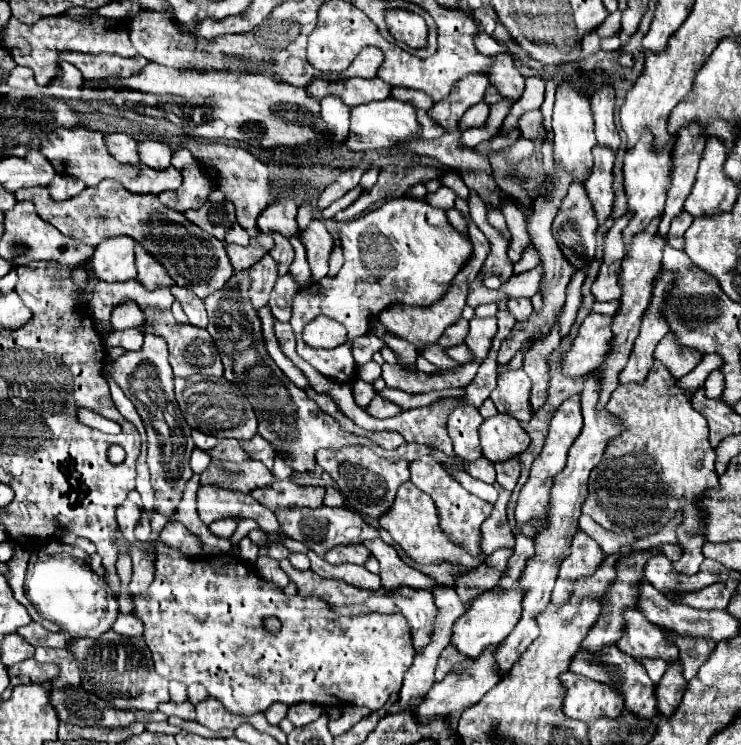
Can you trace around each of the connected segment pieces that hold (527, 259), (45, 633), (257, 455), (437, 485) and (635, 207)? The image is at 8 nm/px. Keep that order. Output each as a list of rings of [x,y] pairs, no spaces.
[[[528,244],[528,248],[522,254],[522,258],[514,264],[514,274],[520,274],[520,272],[526,272],[526,270],[534,268],[538,262],[540,262],[538,252],[532,248],[532,244]]]
[[[30,622],[28,626],[20,628],[18,634],[22,634],[32,646],[44,646],[44,648],[66,648],[68,646],[68,634],[64,632],[50,632],[38,622]]]
[[[256,434],[254,438],[244,440],[242,446],[244,446],[244,450],[250,454],[250,458],[260,460],[260,462],[264,462],[268,468],[272,468],[274,458],[276,458],[276,450],[272,448],[272,444],[270,444],[268,440],[264,440],[262,436]]]
[[[422,456],[418,460],[409,463],[410,480],[426,494],[430,494],[430,498],[436,502],[438,510],[440,510],[440,520],[444,530],[448,530],[448,534],[452,536],[452,542],[460,542],[460,546],[464,546],[468,552],[478,554],[478,540],[480,540],[480,524],[488,518],[488,514],[492,512],[492,504],[480,500],[478,496],[470,494],[468,490],[464,490],[460,486],[460,482],[446,470],[446,466],[442,462],[436,462],[436,458],[432,456]]]
[[[644,134],[638,146],[632,148],[632,152],[628,152],[624,158],[624,190],[628,200],[628,212],[632,214],[628,226],[624,228],[626,250],[632,248],[634,236],[646,230],[648,224],[660,216],[660,210],[664,210],[664,194],[668,192],[668,150],[662,150],[660,154],[652,154],[652,148],[648,146],[650,140],[652,134]]]

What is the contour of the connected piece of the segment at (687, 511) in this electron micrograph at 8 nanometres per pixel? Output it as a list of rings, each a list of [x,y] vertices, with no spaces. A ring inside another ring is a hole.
[[[654,362],[648,372],[648,378],[640,386],[618,386],[606,406],[608,412],[616,414],[622,426],[620,436],[612,438],[604,450],[600,464],[590,472],[588,496],[582,504],[582,514],[588,514],[602,528],[616,534],[656,534],[662,526],[666,526],[678,512],[682,514],[682,522],[678,526],[678,546],[682,548],[680,560],[672,566],[678,574],[694,576],[704,560],[702,544],[706,540],[706,518],[708,514],[700,508],[702,492],[718,486],[716,474],[716,454],[708,442],[708,422],[702,414],[698,414],[690,406],[690,394],[676,388],[676,380],[668,370]]]

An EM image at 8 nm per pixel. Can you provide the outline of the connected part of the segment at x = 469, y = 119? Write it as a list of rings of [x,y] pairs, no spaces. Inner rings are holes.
[[[478,102],[464,114],[460,126],[462,128],[482,127],[488,120],[488,114],[490,114],[490,106],[486,102]]]

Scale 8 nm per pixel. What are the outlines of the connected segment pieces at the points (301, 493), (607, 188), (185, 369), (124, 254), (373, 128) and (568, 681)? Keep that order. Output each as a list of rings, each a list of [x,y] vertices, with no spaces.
[[[276,480],[264,488],[254,488],[250,492],[258,502],[276,510],[280,506],[310,506],[320,508],[324,506],[324,488],[314,486],[298,486],[292,480]]]
[[[596,144],[592,150],[594,166],[586,178],[586,192],[592,200],[592,206],[598,214],[598,222],[604,222],[612,212],[612,166],[614,166],[614,150],[608,146]]]
[[[164,312],[164,314],[156,316],[154,330],[156,330],[156,334],[164,336],[166,342],[168,342],[170,366],[174,370],[174,376],[188,378],[188,376],[192,376],[196,372],[202,372],[204,376],[216,376],[216,378],[220,378],[224,374],[224,368],[222,368],[222,362],[220,362],[220,354],[216,352],[214,340],[212,340],[212,336],[206,330],[190,326],[190,324],[180,326],[180,324],[174,322],[174,318],[172,318],[170,312]]]
[[[128,236],[110,238],[96,246],[92,256],[94,272],[104,282],[124,282],[136,278],[134,264],[134,240]]]
[[[386,98],[380,102],[368,102],[354,106],[350,112],[350,134],[344,140],[344,146],[354,152],[368,152],[368,150],[378,150],[378,148],[390,148],[398,140],[406,138],[416,138],[418,124],[416,124],[416,112],[414,106],[404,104],[394,98]]]
[[[566,672],[560,676],[564,690],[562,712],[568,718],[594,722],[598,718],[618,718],[624,712],[624,700],[606,684],[580,674]]]

